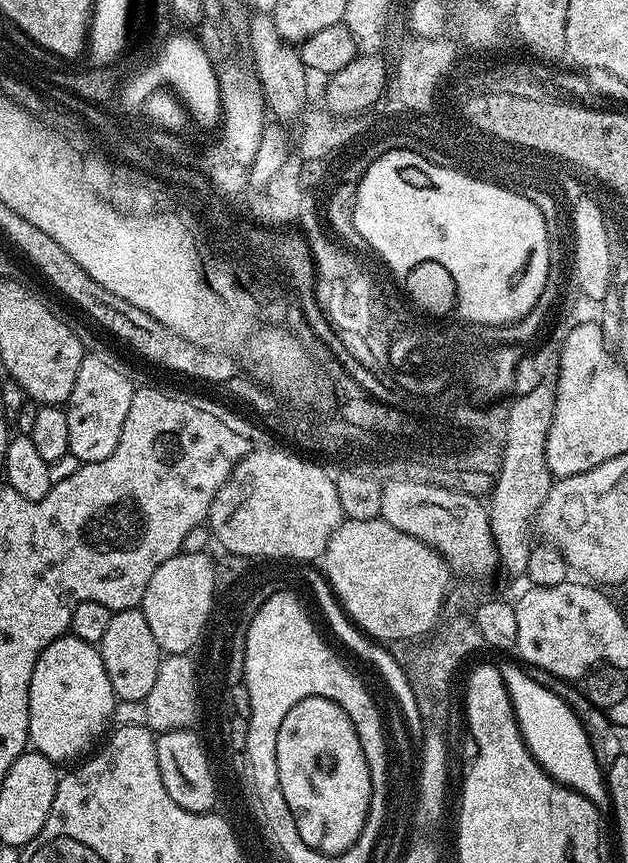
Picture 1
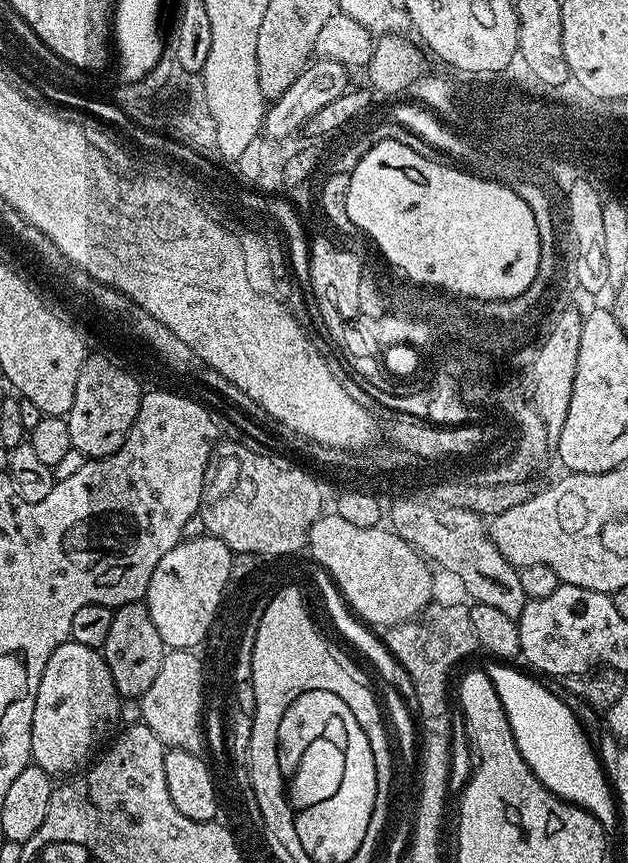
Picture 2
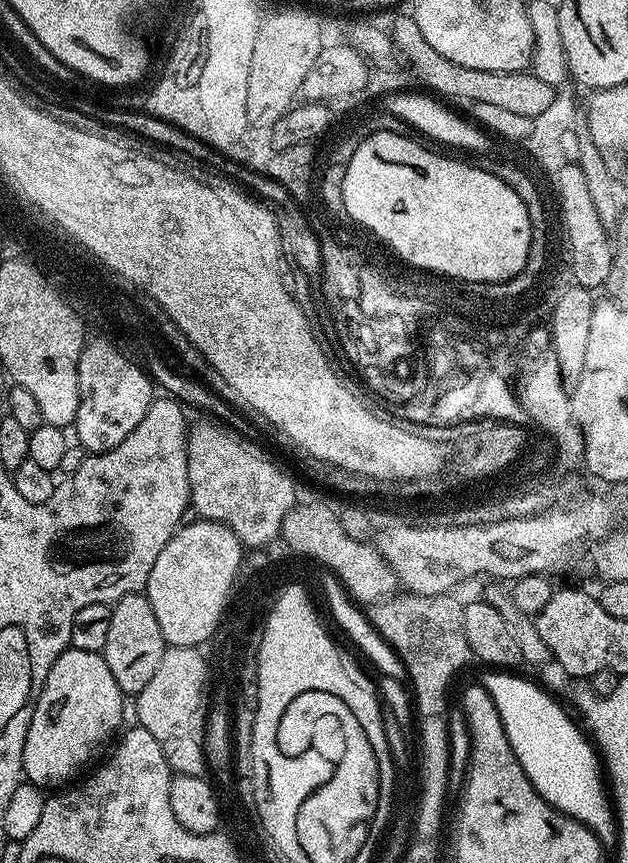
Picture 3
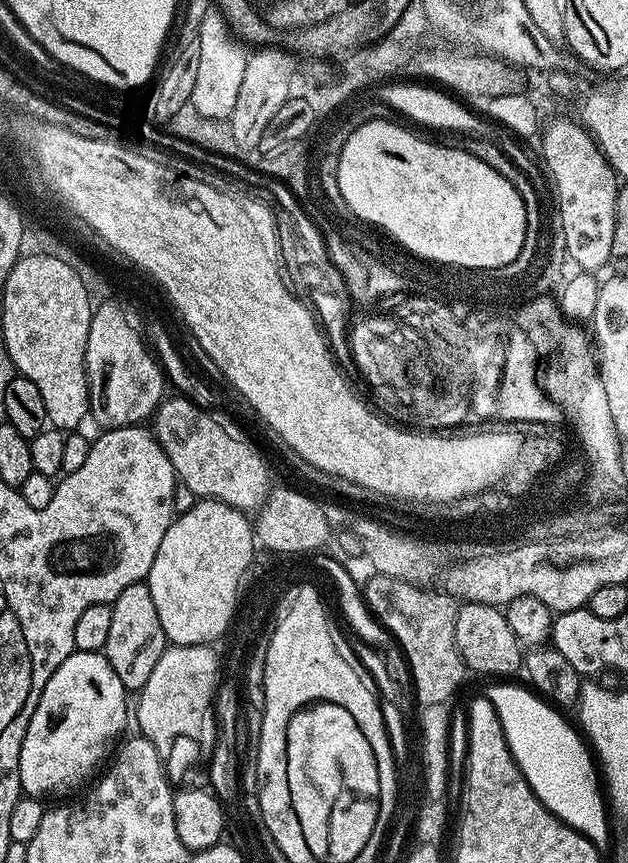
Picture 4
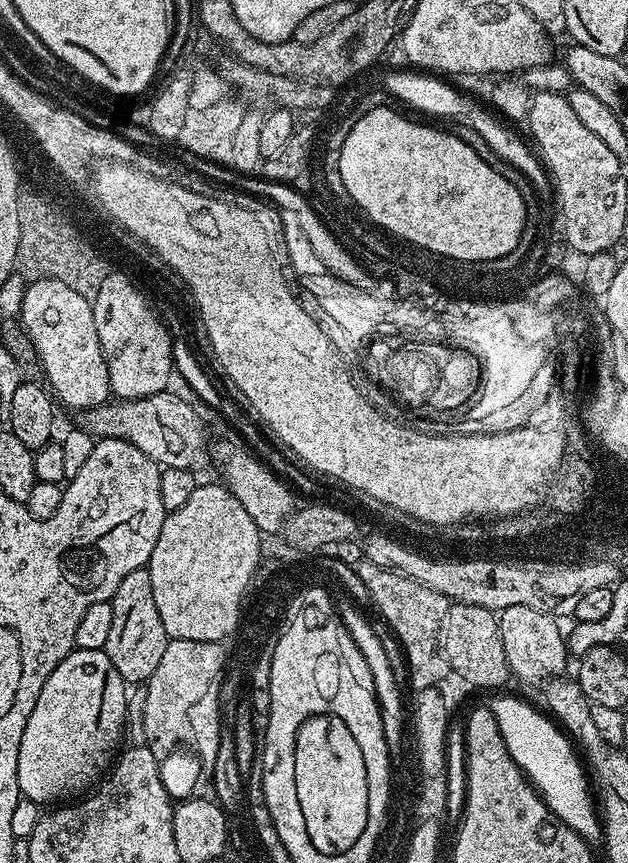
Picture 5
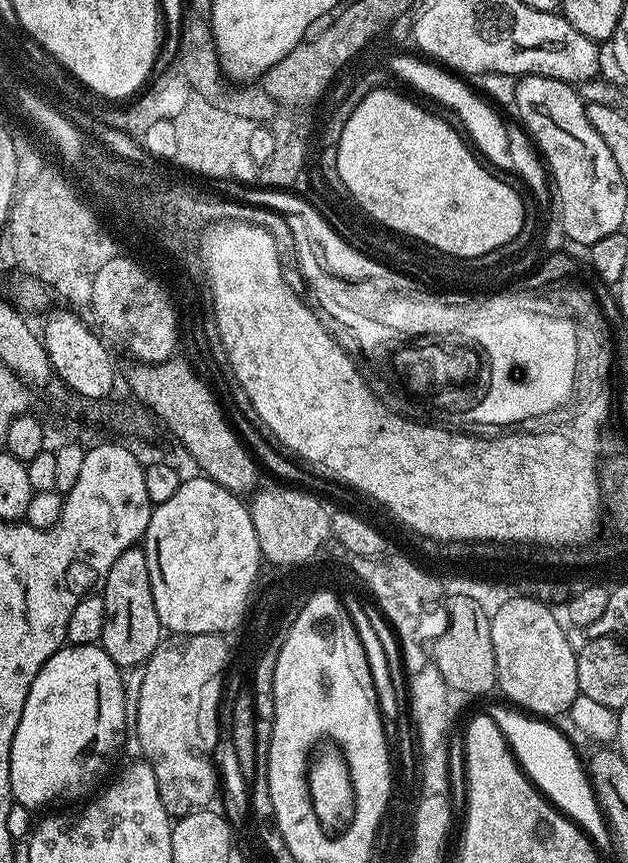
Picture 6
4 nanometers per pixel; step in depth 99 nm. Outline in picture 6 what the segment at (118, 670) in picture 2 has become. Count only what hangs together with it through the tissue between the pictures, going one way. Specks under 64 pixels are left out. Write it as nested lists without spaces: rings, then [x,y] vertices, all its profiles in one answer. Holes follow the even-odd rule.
[[[143,547],[126,550],[118,562],[110,566],[108,577],[102,585],[102,595],[108,621],[98,641],[99,647],[104,649],[117,668],[139,669],[148,663],[154,650],[158,650],[162,639],[162,625],[158,610],[154,610],[154,590],[150,586],[150,570]]]

